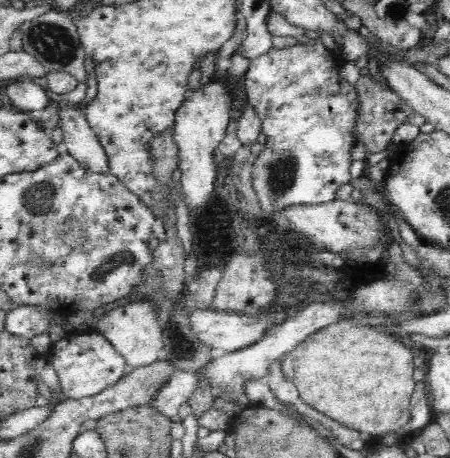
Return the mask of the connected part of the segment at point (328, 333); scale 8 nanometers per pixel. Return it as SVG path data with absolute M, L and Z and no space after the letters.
M348 320L333 323L316 331L280 357L285 377L298 389L301 399L345 427L373 436L396 433L410 418L410 401L416 383L413 379L415 355L403 343L371 327L355 327Z

